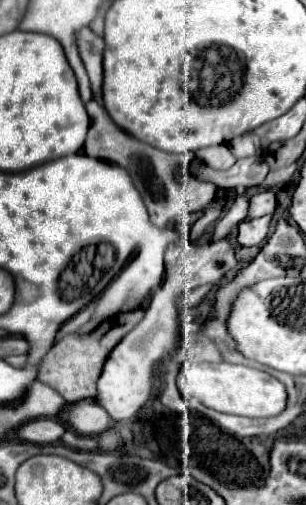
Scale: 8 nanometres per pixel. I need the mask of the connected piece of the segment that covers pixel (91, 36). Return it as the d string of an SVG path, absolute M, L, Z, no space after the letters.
M81 28L77 32L77 48L79 48L79 56L85 64L85 70L89 74L91 80L91 90L95 94L95 98L99 98L101 94L101 80L103 80L103 38L97 36L91 28Z

